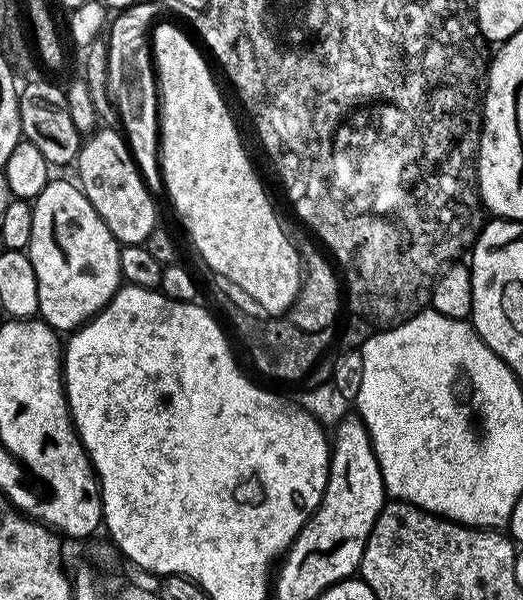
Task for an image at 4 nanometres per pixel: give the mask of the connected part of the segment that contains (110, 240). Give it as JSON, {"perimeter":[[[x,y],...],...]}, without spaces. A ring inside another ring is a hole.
{"perimeter":[[[51,180],[45,185],[43,192],[39,192],[39,196],[32,199],[31,244],[27,251],[31,268],[35,268],[35,280],[39,284],[37,314],[42,322],[46,322],[58,332],[72,332],[78,326],[85,325],[113,299],[115,292],[123,285],[119,272],[121,246],[117,238],[107,228],[107,224],[103,224],[99,212],[95,212],[91,200],[87,200],[80,185],[70,182]]]}

